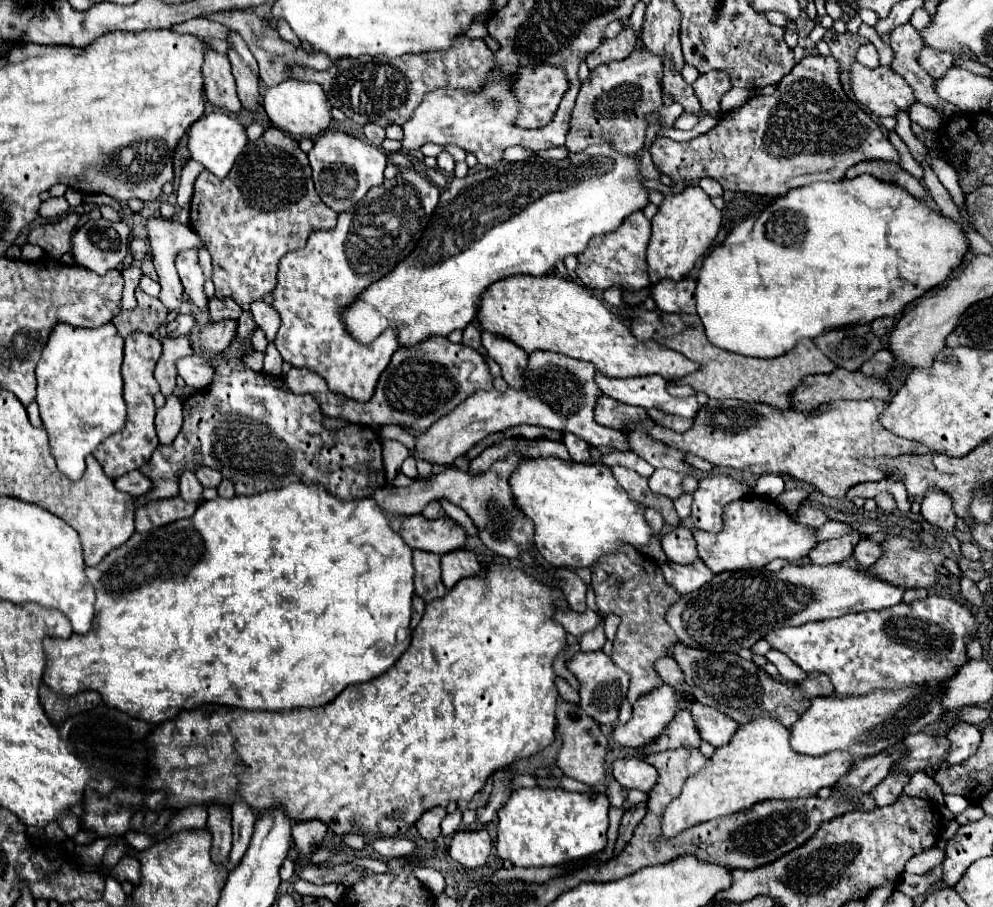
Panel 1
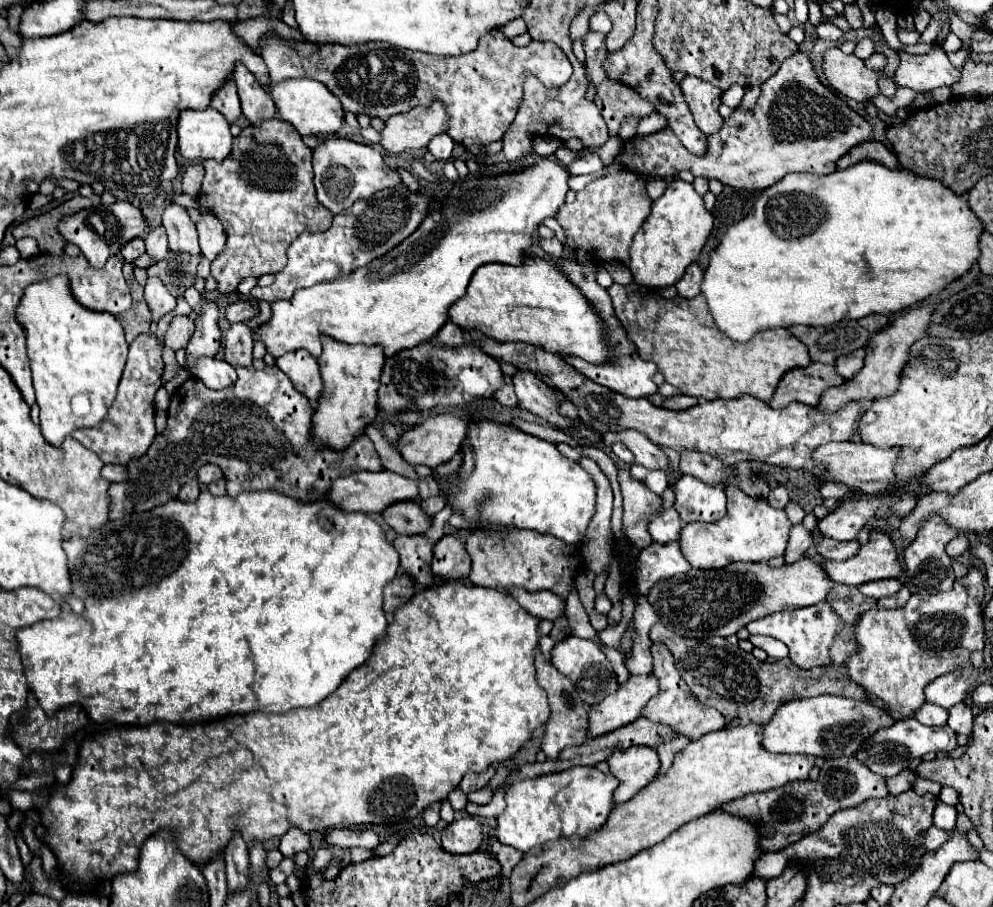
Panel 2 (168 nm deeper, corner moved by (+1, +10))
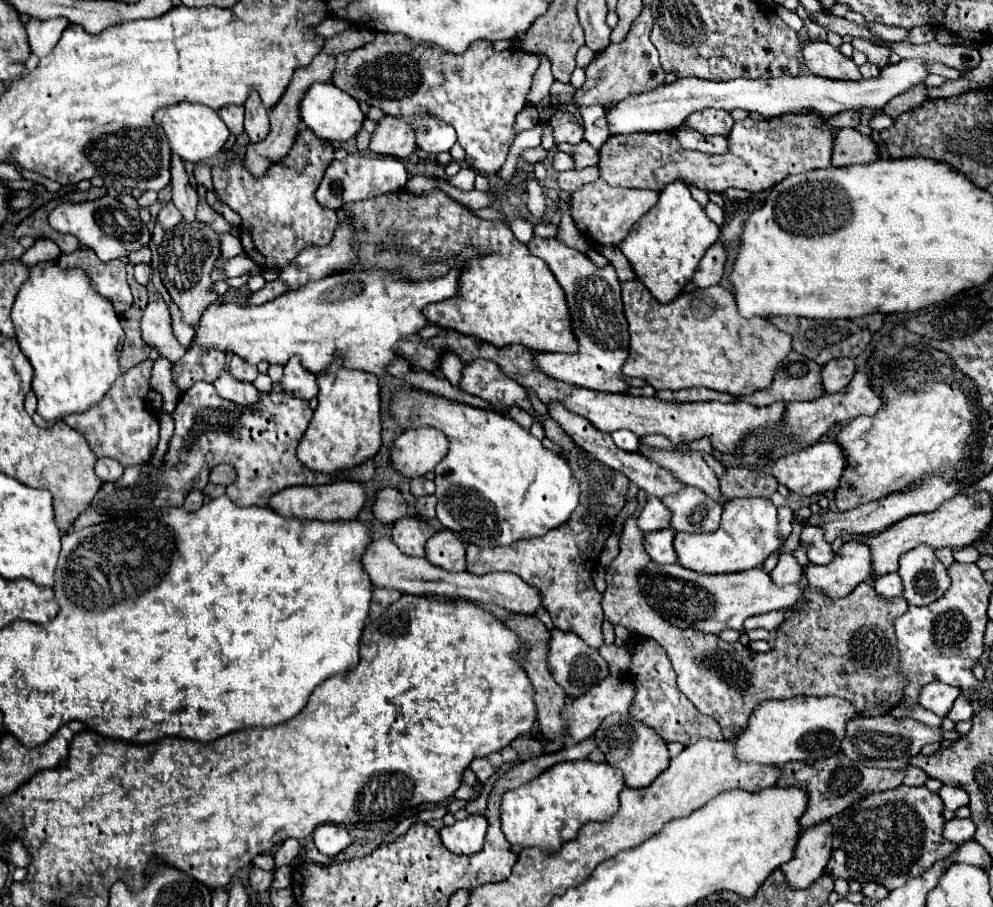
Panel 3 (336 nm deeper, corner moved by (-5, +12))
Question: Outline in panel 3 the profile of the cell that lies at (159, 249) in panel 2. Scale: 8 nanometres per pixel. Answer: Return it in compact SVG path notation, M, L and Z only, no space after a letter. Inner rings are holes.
M172 202L164 204L162 210L158 212L158 222L164 226L166 232L168 232L168 230L174 230L174 226L180 224L180 220L182 220L182 214L178 212L178 208L174 208Z

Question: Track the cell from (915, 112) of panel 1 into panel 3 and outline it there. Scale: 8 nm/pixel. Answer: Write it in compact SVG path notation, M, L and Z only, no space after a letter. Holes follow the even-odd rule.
M878 113L869 121L869 126L876 131L882 131L882 129L889 128L892 124L894 124L894 119L882 113Z

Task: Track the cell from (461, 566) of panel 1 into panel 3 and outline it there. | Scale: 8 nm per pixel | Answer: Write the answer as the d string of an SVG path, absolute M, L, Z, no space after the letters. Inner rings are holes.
M440 530L426 544L426 560L448 572L466 570L466 550L456 532Z

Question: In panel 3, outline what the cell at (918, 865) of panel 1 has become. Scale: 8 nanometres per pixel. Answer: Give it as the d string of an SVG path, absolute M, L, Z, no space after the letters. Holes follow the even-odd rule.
M954 818L954 820L946 822L942 836L946 840L954 842L954 844L962 844L962 842L970 840L974 836L974 832L976 832L976 828L974 828L972 820L968 820L968 818L964 818L964 820L962 818Z

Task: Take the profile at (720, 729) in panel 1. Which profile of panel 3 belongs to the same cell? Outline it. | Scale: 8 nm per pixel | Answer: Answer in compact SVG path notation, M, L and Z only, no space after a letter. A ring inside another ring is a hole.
M632 638L632 664L624 678L628 678L636 686L634 704L630 706L630 716L638 718L646 726L654 728L666 742L680 742L684 746L694 744L702 738L722 740L722 730L714 718L702 716L686 696L676 686L676 676L666 652L658 646L658 642L650 638Z

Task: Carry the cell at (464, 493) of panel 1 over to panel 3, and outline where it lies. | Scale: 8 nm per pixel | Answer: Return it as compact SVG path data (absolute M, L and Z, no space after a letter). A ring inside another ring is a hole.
M330 482L324 486L292 486L278 494L274 494L268 502L268 508L274 508L280 516L290 518L306 518L306 520L352 520L360 512L364 504L364 488L358 482Z

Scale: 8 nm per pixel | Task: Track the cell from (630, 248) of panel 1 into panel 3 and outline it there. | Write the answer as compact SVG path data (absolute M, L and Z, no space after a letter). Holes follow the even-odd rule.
M594 180L572 194L572 218L576 228L592 242L598 244L620 244L630 228L658 202L658 192L654 190L634 190L634 188L614 188L604 180Z

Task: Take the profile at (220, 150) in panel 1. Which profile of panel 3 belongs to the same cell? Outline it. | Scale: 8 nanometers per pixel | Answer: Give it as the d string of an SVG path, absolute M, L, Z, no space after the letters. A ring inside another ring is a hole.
M174 104L174 106L162 108L154 114L154 120L158 120L158 124L162 126L168 138L170 150L176 152L186 162L202 162L212 158L222 150L222 146L230 136L222 118L212 108L200 106L200 104Z

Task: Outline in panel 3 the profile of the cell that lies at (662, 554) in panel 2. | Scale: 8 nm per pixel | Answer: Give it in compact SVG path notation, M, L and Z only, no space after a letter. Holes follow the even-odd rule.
M664 528L658 532L648 532L644 534L644 548L648 552L648 556L656 562L656 564L678 564L674 546L674 530L672 528Z

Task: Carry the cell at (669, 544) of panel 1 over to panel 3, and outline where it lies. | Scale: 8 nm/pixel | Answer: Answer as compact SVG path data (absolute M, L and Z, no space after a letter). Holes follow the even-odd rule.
M650 496L638 516L638 528L642 528L642 532L670 528L670 510L658 498Z

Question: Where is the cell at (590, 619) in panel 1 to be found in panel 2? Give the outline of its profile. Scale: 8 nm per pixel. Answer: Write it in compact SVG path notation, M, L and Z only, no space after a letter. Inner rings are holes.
M510 588L508 592L536 618L556 620L564 614L564 600L552 592L526 592L524 588Z

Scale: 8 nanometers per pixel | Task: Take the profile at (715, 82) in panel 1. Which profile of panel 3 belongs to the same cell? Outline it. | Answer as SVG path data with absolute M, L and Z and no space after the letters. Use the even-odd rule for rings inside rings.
M702 110L702 112L694 112L686 118L684 128L692 128L700 134L720 134L720 136L728 136L732 130L732 116L726 110Z

